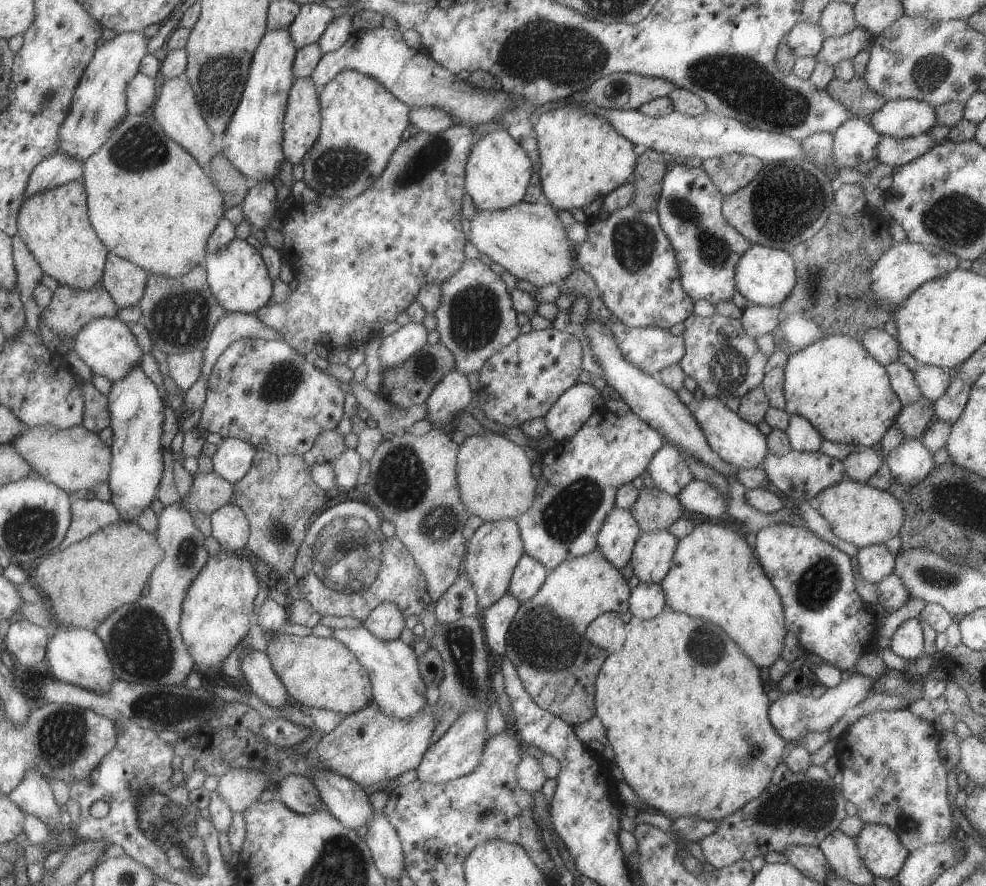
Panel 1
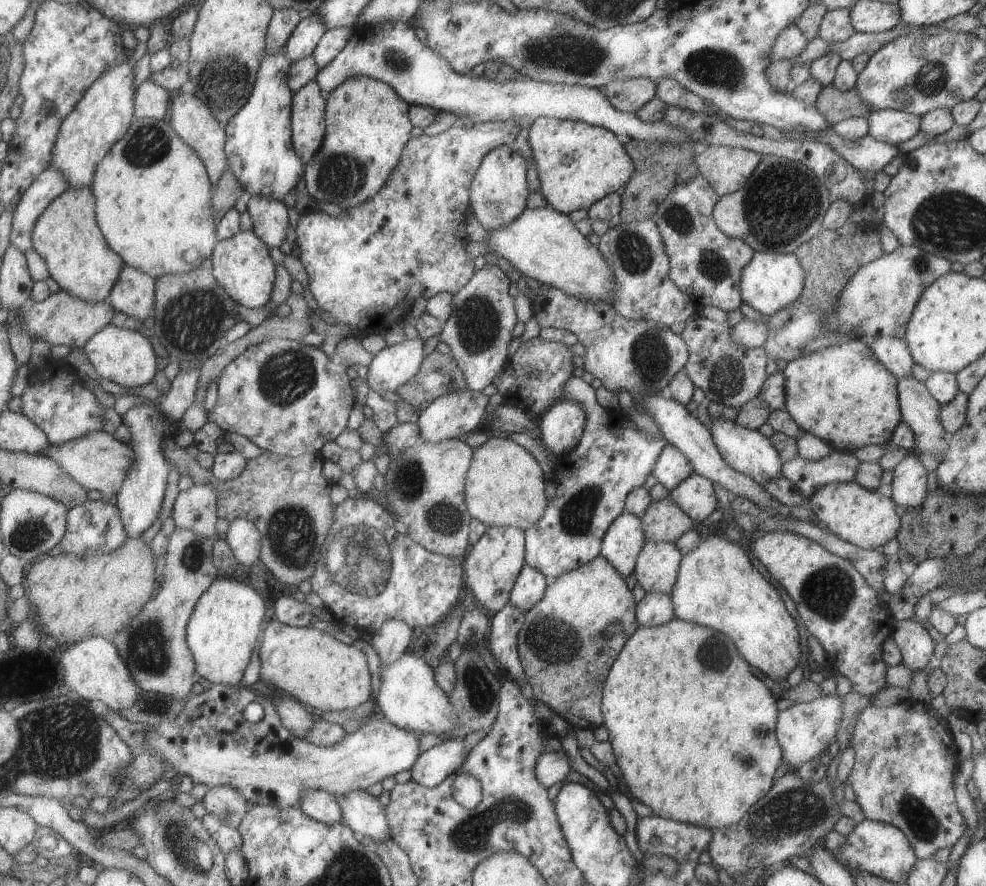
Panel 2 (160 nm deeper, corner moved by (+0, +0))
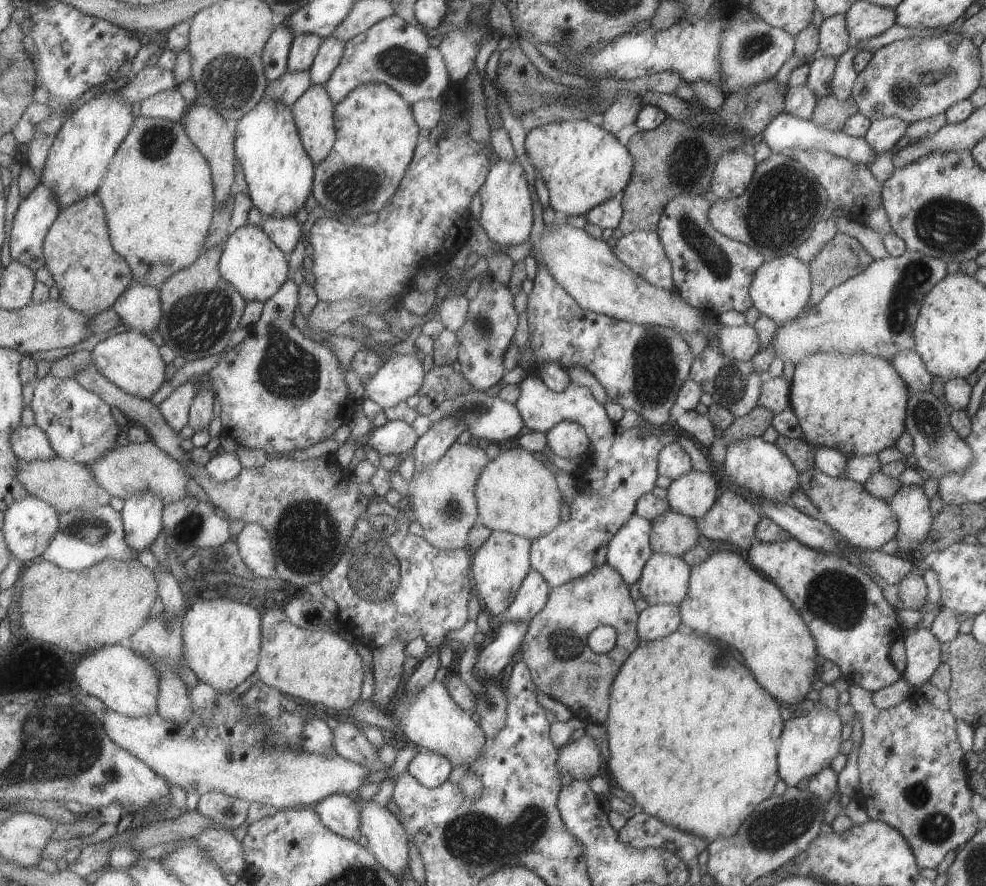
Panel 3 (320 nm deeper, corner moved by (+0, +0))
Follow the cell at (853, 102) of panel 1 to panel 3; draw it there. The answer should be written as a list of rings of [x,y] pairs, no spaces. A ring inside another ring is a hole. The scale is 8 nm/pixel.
[[[829,94],[826,97],[816,99],[810,120],[819,128],[828,131],[841,131],[844,122],[857,112],[857,107],[851,97],[840,101]]]

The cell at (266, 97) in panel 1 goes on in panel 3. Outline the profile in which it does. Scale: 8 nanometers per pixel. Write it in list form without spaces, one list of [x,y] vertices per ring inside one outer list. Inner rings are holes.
[[[261,99],[237,122],[234,155],[241,165],[247,192],[264,217],[294,217],[312,193],[314,164],[300,141],[289,107],[271,99]]]

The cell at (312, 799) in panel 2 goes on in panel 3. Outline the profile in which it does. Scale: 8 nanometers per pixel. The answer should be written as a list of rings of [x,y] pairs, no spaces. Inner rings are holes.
[[[345,793],[326,796],[312,808],[319,815],[321,822],[331,832],[357,842],[360,831],[360,804],[349,799]]]

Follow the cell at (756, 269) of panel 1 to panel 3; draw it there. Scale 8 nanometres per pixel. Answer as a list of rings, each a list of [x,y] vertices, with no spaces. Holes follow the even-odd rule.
[[[791,254],[765,261],[753,275],[748,293],[751,297],[752,306],[760,314],[764,314],[778,325],[807,312],[804,309],[810,297],[810,286],[811,277],[808,265]]]

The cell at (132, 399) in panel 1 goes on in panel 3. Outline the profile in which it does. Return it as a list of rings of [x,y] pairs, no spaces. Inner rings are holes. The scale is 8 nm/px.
[[[145,491],[124,499],[120,510],[123,515],[124,539],[133,550],[141,552],[151,546],[162,530],[161,499]]]

